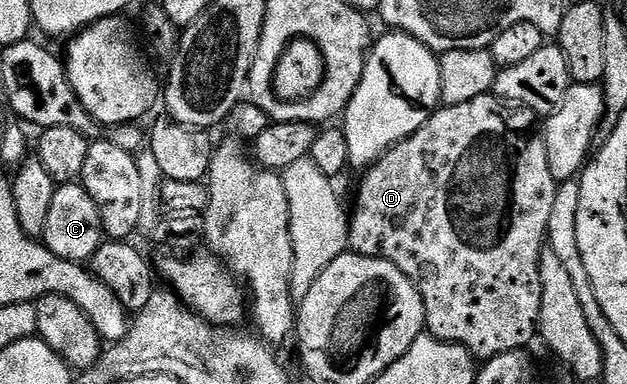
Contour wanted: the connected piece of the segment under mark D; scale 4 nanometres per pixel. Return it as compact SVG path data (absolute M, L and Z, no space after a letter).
M463 153L455 159L453 165L445 167L451 169L376 169L374 165L368 166L367 175L361 181L361 194L357 197L361 206L351 213L348 248L364 257L380 257L383 261L389 261L395 267L399 267L403 275L413 280L413 285L425 304L425 327L428 336L454 345L464 345L477 359L488 359L524 350L525 344L532 337L536 338L539 333L543 268L541 248L545 245L545 233L550 225L545 221L505 221L505 213L501 213L501 209L485 209L485 201L505 201L505 193L509 193L509 169L465 169Z

